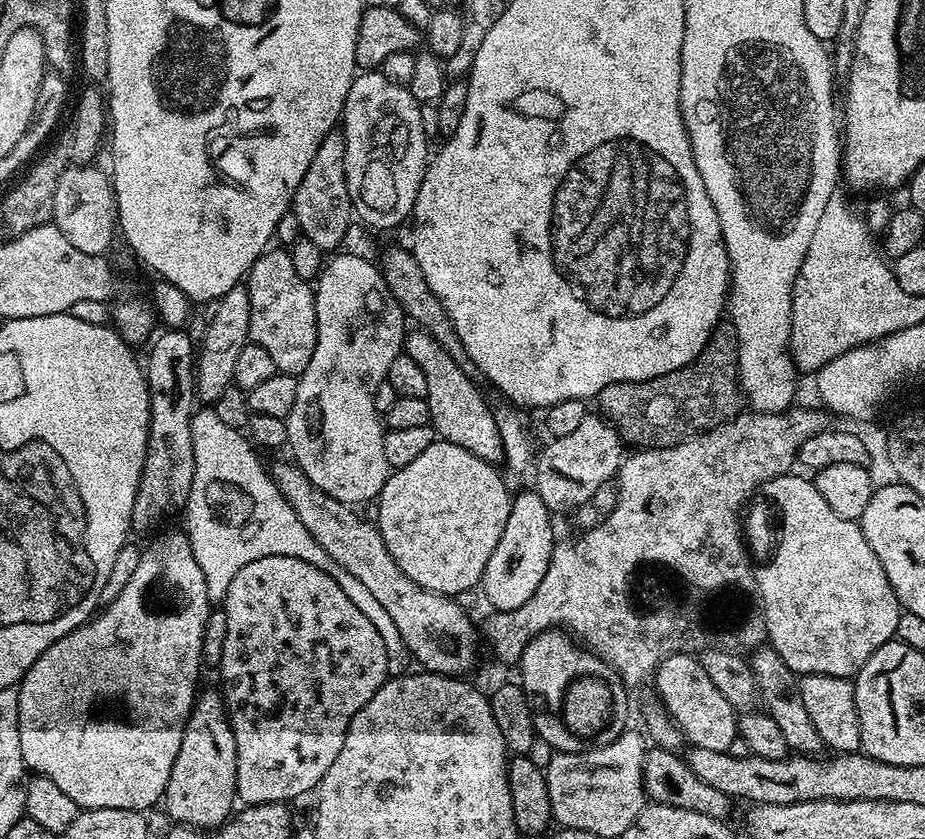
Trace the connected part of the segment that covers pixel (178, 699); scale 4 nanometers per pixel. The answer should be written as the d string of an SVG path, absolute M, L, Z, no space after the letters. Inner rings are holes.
M183 530L168 532L161 540L156 540L140 553L138 567L130 582L122 589L122 594L114 598L114 602L104 604L87 622L75 628L70 634L58 638L41 654L38 662L30 666L28 673L18 685L18 738L22 742L22 758L25 769L35 775L50 778L61 788L62 794L76 804L77 809L113 808L114 810L134 810L147 813L164 799L166 782L170 778L170 770L174 766L174 758L178 758L178 746L182 746L182 734L188 725L188 719L198 695L196 679L202 669L202 634L206 630L206 618L210 611L210 601L206 594L206 578L202 578L202 570L198 570L198 562L194 562L194 554L190 550L188 533Z

